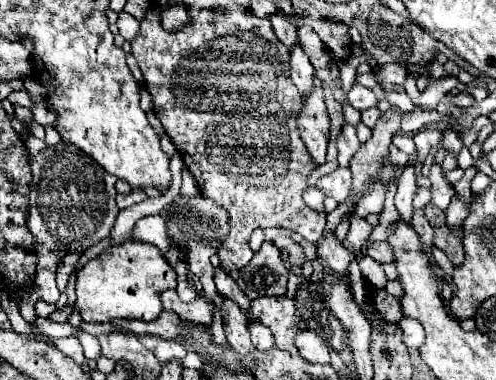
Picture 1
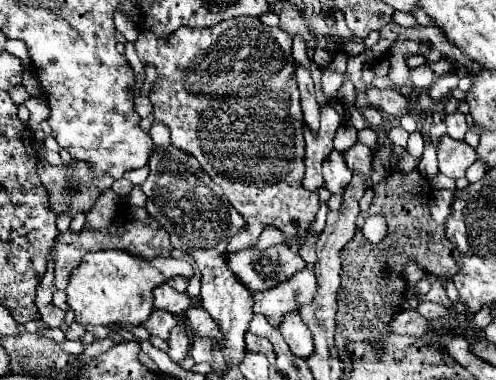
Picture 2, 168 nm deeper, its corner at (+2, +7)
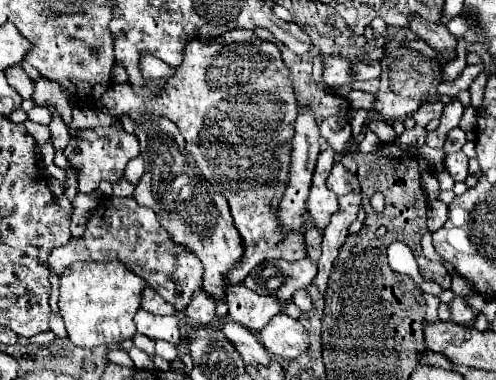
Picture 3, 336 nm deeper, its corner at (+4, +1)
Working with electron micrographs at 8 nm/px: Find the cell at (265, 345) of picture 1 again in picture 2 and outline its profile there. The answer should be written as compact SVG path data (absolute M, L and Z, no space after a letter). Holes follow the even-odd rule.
M247 333L245 335L245 343L247 343L247 351L255 351L255 353L263 353L267 357L271 357L273 361L273 345L265 341L265 337L259 337L259 335L253 335L253 333Z

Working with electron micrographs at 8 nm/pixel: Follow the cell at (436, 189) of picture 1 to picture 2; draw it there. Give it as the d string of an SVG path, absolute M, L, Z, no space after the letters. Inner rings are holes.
M449 135L441 137L437 155L439 155L439 171L451 179L465 177L467 167L471 167L477 159L475 149L471 145L467 145L465 141L455 141Z

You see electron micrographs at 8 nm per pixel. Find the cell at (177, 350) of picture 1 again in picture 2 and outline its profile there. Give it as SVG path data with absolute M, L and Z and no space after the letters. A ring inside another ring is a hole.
M153 309L153 313L149 315L149 319L143 323L143 327L151 333L151 335L157 335L161 339L167 339L169 337L169 331L177 325L177 317L167 313L167 311L159 311L159 309Z

